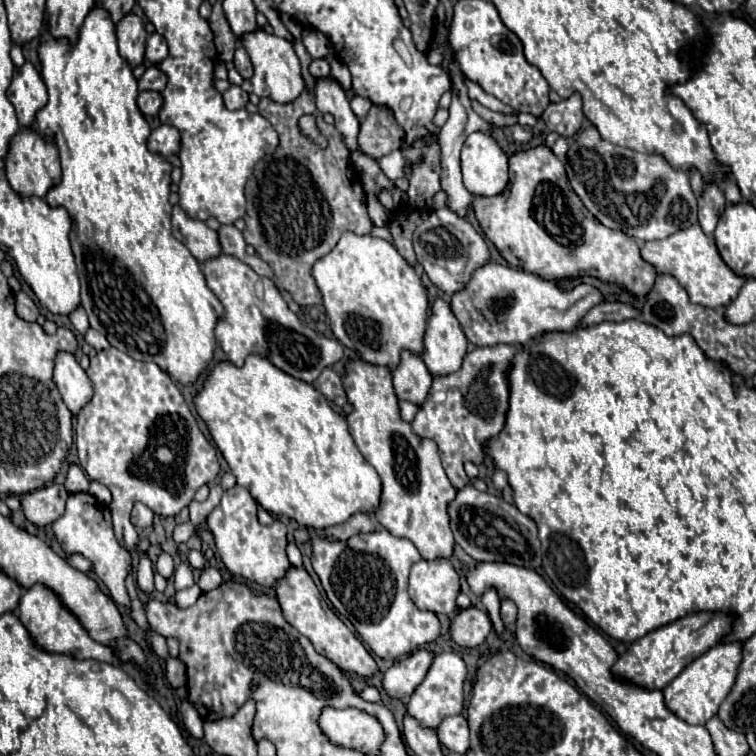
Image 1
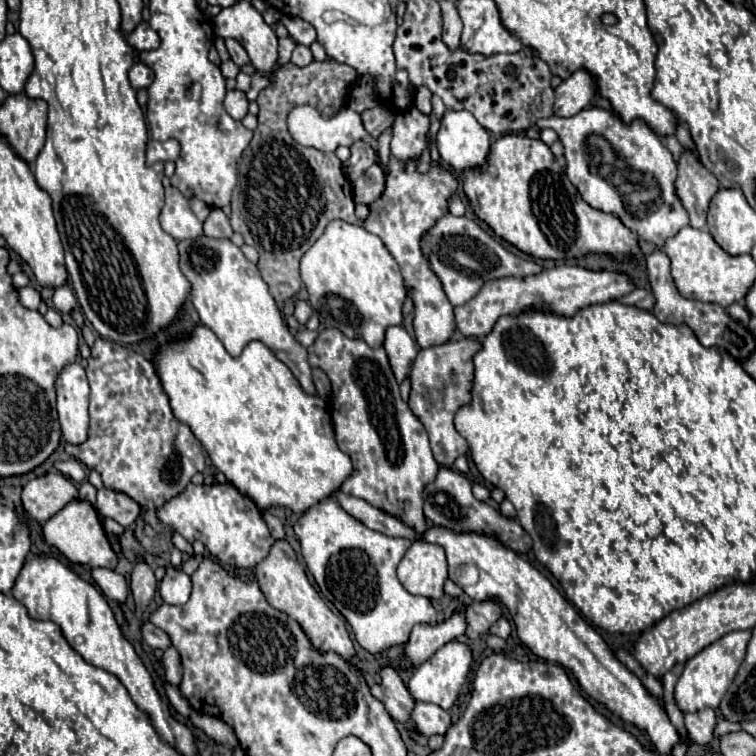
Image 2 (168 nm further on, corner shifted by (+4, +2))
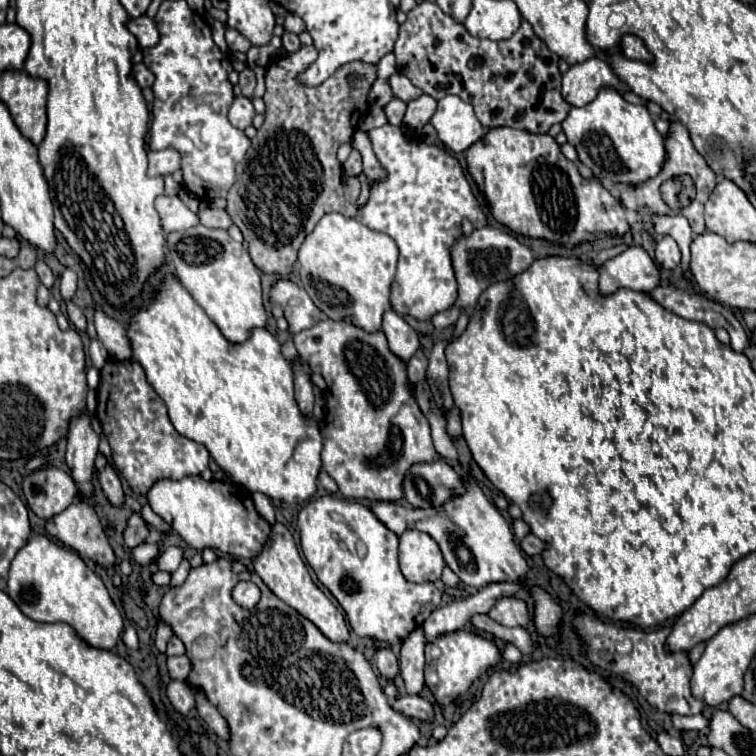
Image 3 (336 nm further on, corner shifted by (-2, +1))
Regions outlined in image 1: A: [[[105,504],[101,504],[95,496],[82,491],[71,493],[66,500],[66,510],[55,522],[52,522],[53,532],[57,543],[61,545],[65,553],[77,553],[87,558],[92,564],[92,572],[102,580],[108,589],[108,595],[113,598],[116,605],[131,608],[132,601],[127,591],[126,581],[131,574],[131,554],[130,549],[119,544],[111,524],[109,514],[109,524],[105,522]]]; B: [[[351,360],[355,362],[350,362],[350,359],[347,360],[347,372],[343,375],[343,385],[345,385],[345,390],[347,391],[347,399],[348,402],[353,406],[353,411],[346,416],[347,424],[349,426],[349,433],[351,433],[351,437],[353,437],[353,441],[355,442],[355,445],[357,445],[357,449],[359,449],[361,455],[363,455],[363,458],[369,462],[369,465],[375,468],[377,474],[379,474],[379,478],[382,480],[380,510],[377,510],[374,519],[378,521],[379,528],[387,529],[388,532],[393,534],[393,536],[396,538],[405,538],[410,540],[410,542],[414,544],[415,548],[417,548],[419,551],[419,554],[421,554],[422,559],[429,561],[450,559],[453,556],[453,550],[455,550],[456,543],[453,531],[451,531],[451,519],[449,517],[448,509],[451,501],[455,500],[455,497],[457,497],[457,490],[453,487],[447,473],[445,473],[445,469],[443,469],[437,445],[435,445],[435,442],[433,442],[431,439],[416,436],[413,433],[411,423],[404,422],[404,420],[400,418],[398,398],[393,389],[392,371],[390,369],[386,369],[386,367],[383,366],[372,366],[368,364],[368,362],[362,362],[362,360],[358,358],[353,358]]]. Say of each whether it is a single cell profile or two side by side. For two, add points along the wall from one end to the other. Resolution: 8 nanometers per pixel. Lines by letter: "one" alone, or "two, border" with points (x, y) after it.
A: one
B: one

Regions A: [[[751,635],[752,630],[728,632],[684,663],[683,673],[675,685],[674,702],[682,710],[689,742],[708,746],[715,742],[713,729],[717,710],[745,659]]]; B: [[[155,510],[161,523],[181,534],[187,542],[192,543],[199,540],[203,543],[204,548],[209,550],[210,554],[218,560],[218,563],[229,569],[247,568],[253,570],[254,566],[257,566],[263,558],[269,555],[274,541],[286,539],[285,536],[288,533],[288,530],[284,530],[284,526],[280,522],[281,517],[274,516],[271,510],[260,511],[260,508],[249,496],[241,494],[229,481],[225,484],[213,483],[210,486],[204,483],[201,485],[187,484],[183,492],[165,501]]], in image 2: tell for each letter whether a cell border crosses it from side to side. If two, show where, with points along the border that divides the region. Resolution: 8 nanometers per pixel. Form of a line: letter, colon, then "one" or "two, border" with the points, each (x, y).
A: two, border (716, 710), (705, 707), (697, 711), (682, 712)
B: two, border (262, 512), (262, 519), (274, 540)

